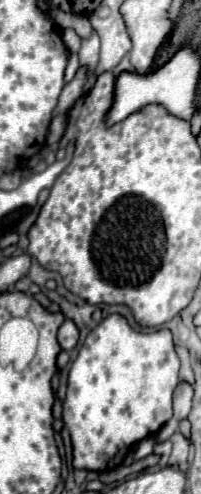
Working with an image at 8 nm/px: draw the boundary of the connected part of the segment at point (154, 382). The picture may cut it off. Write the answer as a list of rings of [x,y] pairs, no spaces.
[[[121,314],[107,316],[97,328],[87,334],[69,370],[67,396],[63,400],[63,422],[73,442],[73,466],[95,472],[119,468],[133,444],[153,436],[171,418],[171,400],[177,384],[179,358],[175,354],[169,330],[143,334],[135,332]]]

